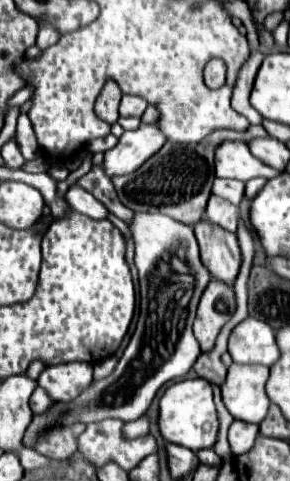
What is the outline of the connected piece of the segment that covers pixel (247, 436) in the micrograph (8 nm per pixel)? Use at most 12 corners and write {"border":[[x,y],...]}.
{"border":[[233,421],[229,445],[233,455],[247,453],[259,425]]}

